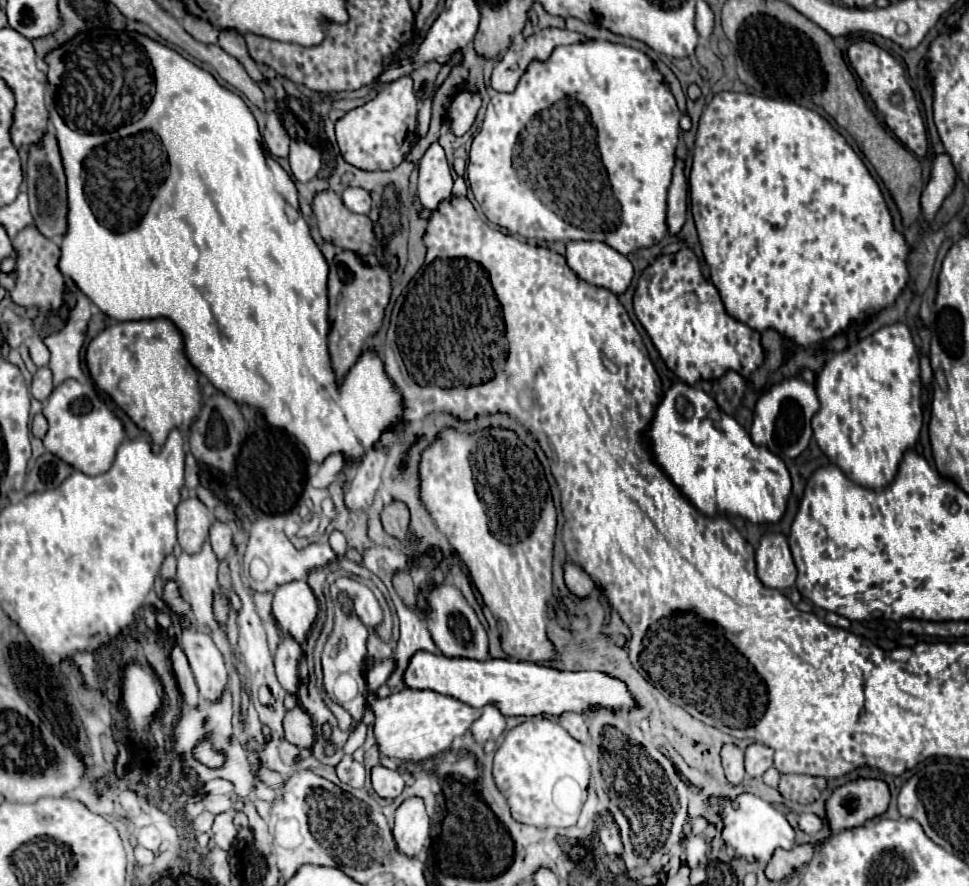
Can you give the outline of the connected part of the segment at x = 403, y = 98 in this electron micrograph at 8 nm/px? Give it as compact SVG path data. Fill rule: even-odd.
M402 76L378 90L378 96L374 100L366 102L362 108L348 112L336 122L336 138L344 160L362 170L396 168L418 140L416 112L418 100L410 76Z

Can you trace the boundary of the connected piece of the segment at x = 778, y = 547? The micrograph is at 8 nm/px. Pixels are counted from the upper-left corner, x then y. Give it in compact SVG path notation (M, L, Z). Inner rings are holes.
M766 534L756 550L756 570L764 586L784 590L796 584L796 566L784 534Z

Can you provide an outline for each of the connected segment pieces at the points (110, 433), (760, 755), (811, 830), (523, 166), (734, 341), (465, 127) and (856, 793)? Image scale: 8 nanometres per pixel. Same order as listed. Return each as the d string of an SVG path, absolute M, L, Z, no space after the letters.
M72 378L62 382L58 388L52 390L42 414L48 420L48 432L44 438L44 446L48 452L68 462L74 470L80 470L90 476L110 470L114 454L120 442L126 438L126 432L120 418L98 396L90 382L82 384Z
M752 744L746 748L746 774L750 778L762 778L772 766L772 750L764 744Z
M800 814L800 820L798 820L798 826L806 832L806 834L816 834L824 828L824 822L820 816L816 814Z
M584 40L570 46L558 46L546 62L532 62L518 86L510 94L492 92L492 100L486 110L486 118L482 130L474 136L470 154L468 154L468 182L474 192L474 198L482 202L482 210L488 218L494 218L494 224L506 228L512 234L520 234L524 238L534 240L600 240L620 254L630 254L640 248L648 248L660 242L666 234L666 196L668 186L672 182L672 170L676 166L676 144L680 134L680 110L670 88L664 82L664 76L656 70L654 62L640 50L604 42L604 40Z
M682 248L676 254L660 254L640 276L636 296L634 296L634 312L660 352L666 366L686 384L696 384L698 378L712 380L720 378L724 372L734 370L748 378L762 362L764 352L760 346L760 334L748 328L744 322L734 320L726 314L724 304L720 300L718 290L702 278L700 262L690 248Z
M460 88L448 106L448 128L454 136L464 136L476 122L482 106L482 94L478 90Z
M856 780L836 788L826 802L832 832L856 828L866 820L884 814L888 802L888 786L880 780Z

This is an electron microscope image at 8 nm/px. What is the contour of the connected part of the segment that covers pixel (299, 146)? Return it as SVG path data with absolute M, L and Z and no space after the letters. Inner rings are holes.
M292 140L292 144L290 144L288 160L290 160L292 174L298 182L312 180L322 166L320 152L314 146L310 146L306 142L296 142L296 140Z

